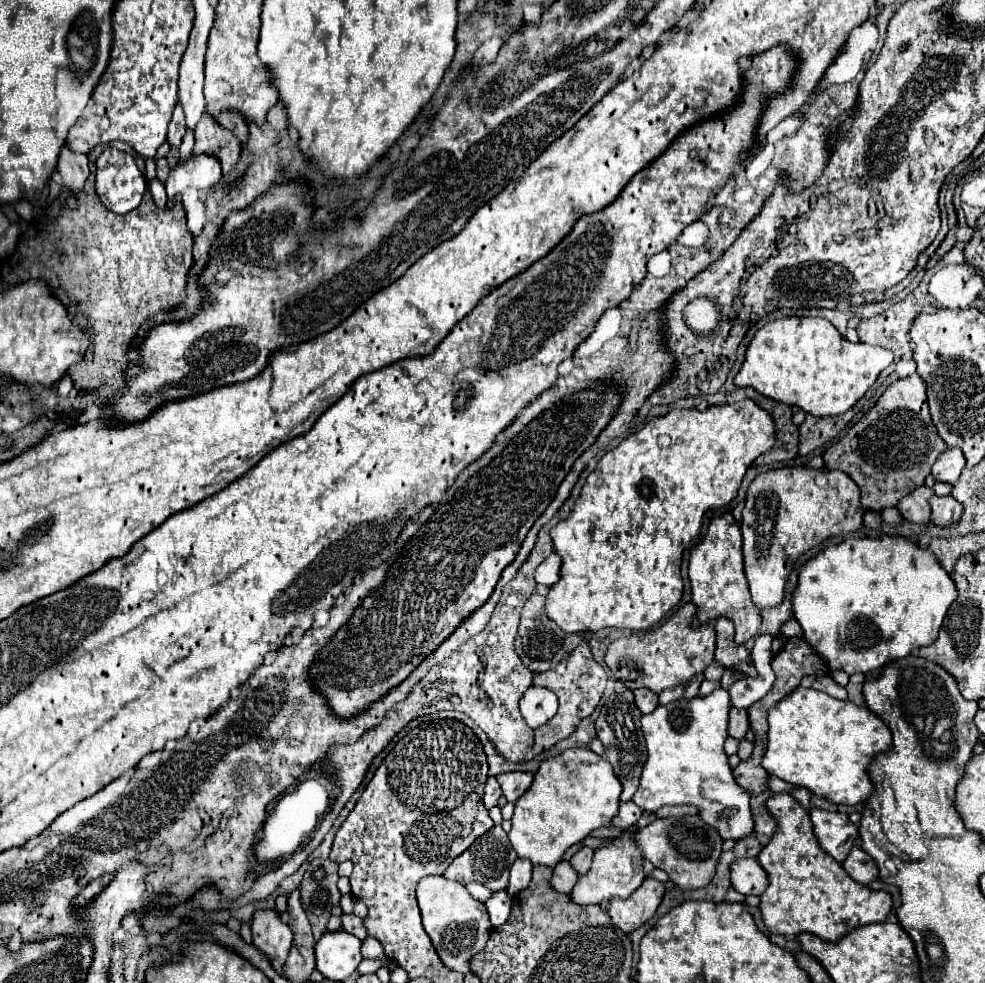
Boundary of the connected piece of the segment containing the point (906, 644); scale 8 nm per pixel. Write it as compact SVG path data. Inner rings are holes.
M879 536L879 538L849 538L841 544L835 544L835 546L827 546L825 550L821 550L815 558L811 558L799 572L799 584L793 592L793 612L795 612L795 618L799 620L801 628L803 628L803 638L809 642L811 648L815 648L817 654L821 654L825 658L825 662L829 664L829 668L841 668L845 670L847 674L855 674L855 672L877 672L881 666L885 666L889 660L895 660L895 658L903 658L907 656L911 650L915 648L921 648L921 646L927 646L931 642L935 642L937 638L937 632L943 624L943 618L947 614L947 608L955 602L957 598L957 590L955 590L955 584L951 580L951 576L947 572L941 570L937 558L929 552L929 550L923 550L919 548L917 544L909 542L909 538L901 538L901 536Z

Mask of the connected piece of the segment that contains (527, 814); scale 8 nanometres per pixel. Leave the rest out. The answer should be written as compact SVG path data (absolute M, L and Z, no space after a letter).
M587 746L569 748L557 756L551 756L541 762L541 766L533 778L533 784L515 802L515 814L511 818L513 826L509 832L511 846L519 858L527 858L533 864L543 864L543 866L555 868L561 862L567 848L571 848L573 844L587 838L593 830L611 826L611 820L619 812L619 796L621 796L621 782L619 782L619 778L615 778L611 764L605 758L591 752L591 748L587 748Z

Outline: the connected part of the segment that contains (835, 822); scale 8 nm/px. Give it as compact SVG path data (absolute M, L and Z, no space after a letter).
M813 808L811 820L821 848L837 862L843 862L859 838L857 826L849 820L847 814L829 812L823 808Z

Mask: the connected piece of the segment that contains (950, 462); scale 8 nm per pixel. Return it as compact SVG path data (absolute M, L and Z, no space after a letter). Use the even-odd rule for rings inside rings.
M947 448L939 460L933 464L933 478L939 482L947 482L947 484L955 484L961 470L965 468L965 456L959 448Z

